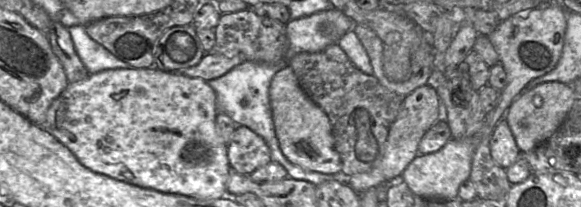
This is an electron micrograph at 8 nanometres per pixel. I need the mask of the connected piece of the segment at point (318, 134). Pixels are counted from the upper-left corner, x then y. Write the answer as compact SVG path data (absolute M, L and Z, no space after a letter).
M288 65L272 78L269 99L276 137L284 156L293 164L309 171L333 174L342 171L342 161L334 146L328 115L303 91Z

